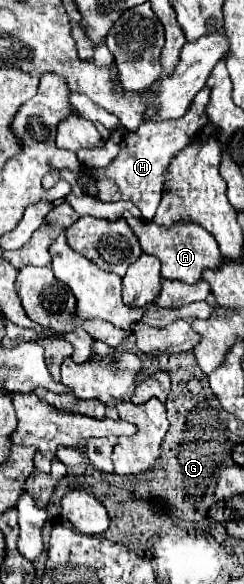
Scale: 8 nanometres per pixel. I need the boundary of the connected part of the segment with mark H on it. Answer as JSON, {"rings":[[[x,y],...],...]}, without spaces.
{"rings":[[[204,87],[192,101],[188,113],[180,119],[166,121],[146,121],[138,127],[136,133],[126,133],[126,147],[120,149],[118,157],[108,165],[104,177],[92,177],[90,195],[102,201],[132,201],[142,211],[144,219],[152,219],[162,199],[162,187],[166,181],[166,173],[170,169],[172,159],[202,131],[208,123],[206,105],[210,101],[210,89]]]}

